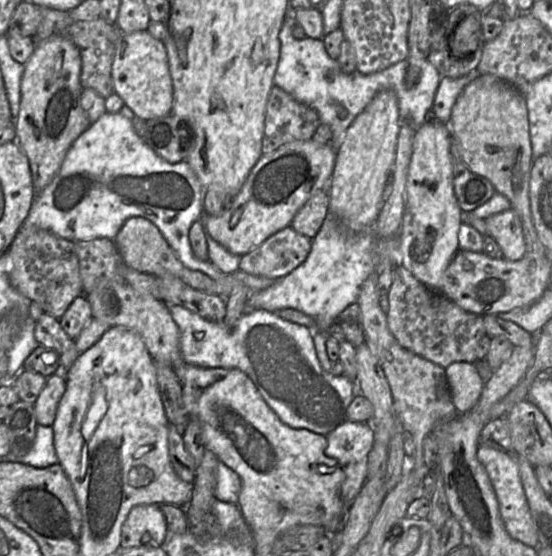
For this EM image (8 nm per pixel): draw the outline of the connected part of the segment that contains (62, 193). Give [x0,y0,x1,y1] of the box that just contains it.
[22,112,225,280]

